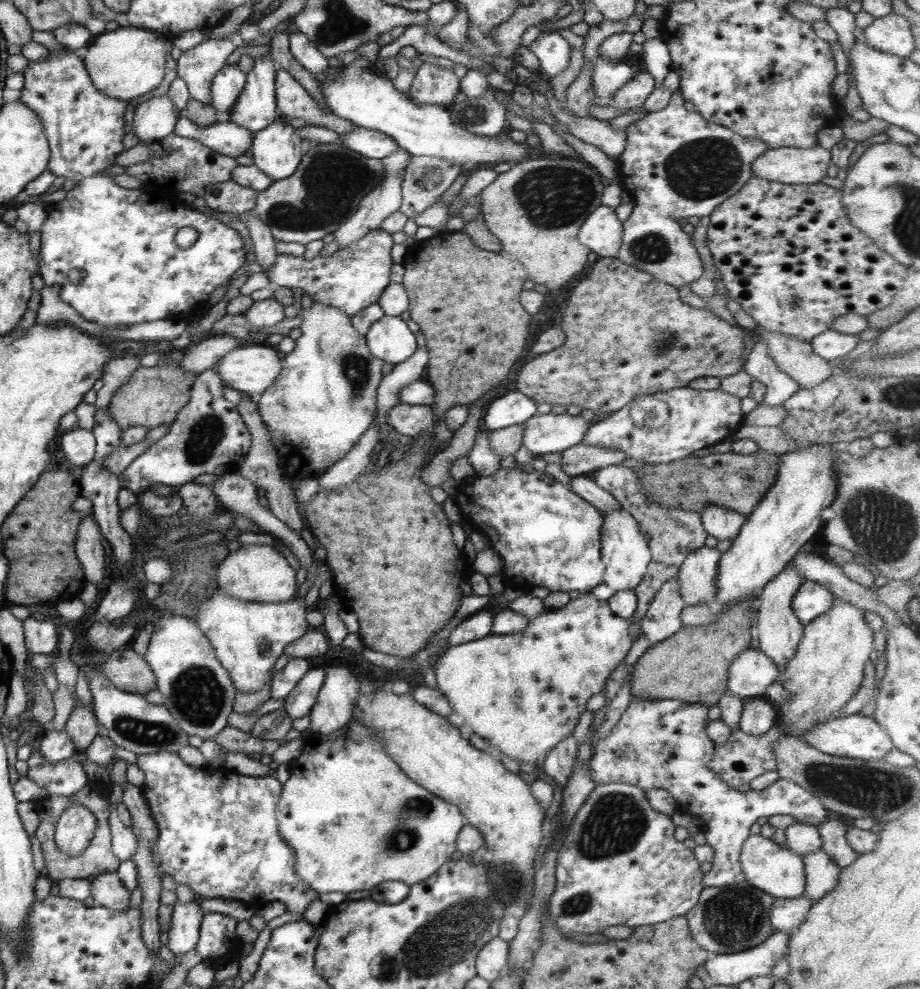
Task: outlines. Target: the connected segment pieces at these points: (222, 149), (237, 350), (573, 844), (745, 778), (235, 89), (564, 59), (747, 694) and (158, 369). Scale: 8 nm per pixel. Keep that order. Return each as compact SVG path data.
M185 115L176 119L172 133L175 136L198 140L211 150L231 158L241 156L250 148L253 135L246 128L241 128L224 119L211 126L199 128Z
M266 343L247 347L235 347L225 353L213 366L222 380L222 386L247 395L253 403L261 393L271 387L281 372L282 360Z
M610 783L593 787L581 808L575 812L566 830L566 835L562 847L558 850L555 863L554 889L548 898L549 920L555 924L556 931L563 937L569 932L573 934L595 934L602 932L604 928L615 925L625 925L628 927L639 927L650 924L665 922L675 916L684 916L684 914L697 904L700 892L702 891L701 872L699 863L693 856L692 849L687 848L682 841L674 839L674 828L669 816L657 813L647 802L645 791L629 784Z
M787 723L773 725L769 731L759 737L749 736L740 732L739 729L731 731L729 738L725 742L714 744L713 756L709 760L709 771L715 777L719 777L719 780L727 785L728 788L737 788L740 785L746 785L753 778L757 778L757 776L761 776L765 772L776 771L777 762L773 760L771 745L788 733L790 732Z
M227 64L216 72L210 88L211 106L219 113L219 116L228 116L228 110L245 81L246 73L241 72L236 64Z
M557 32L539 33L528 47L537 59L538 66L534 72L539 75L540 73L550 77L558 75L569 64L570 46Z
M747 648L742 650L728 666L726 690L740 698L753 698L764 695L767 686L774 684L779 676L777 667L758 648Z
M163 356L154 366L138 366L129 380L119 386L111 396L108 409L112 420L121 430L134 426L147 427L148 430L160 424L171 424L177 412L189 403L189 390L197 373L188 373L180 369L179 361L166 359Z

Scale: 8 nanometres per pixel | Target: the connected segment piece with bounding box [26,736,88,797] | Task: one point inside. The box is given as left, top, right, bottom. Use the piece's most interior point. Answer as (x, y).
(64, 778)

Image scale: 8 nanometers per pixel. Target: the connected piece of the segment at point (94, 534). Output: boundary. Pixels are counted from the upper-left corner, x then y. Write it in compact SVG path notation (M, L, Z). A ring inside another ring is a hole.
M92 513L82 516L78 527L73 551L81 565L85 582L97 586L103 580L103 562L107 557L99 541L101 536Z

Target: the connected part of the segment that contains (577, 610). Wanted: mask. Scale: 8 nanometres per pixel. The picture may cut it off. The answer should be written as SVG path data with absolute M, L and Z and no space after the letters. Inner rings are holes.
M589 592L580 593L575 599L555 611L543 611L534 616L521 632L503 635L487 635L477 640L448 647L442 656L436 658L433 672L435 674L436 688L449 701L454 710L454 718L459 722L465 722L471 728L473 735L483 738L489 743L487 746L495 747L502 755L514 759L518 763L527 763L539 766L545 760L545 755L553 746L561 742L561 738L571 735L573 727L577 724L579 716L585 712L585 702L593 694L602 692L602 688L609 673L622 662L629 650L632 640L630 638L630 626L625 619L615 616L608 607L606 600L599 600Z

